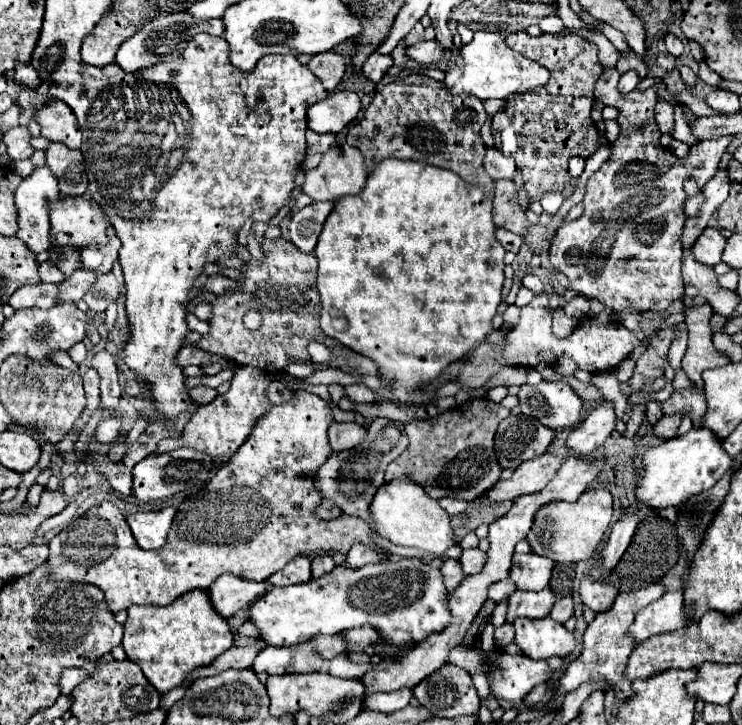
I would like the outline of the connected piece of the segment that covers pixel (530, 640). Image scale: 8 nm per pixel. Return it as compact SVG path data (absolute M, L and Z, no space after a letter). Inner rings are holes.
M552 617L542 619L516 619L516 645L530 659L550 659L550 657L568 657L576 639L562 623L552 621Z

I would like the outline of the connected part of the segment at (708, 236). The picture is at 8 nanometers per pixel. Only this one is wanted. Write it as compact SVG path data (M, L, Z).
M706 227L704 233L698 237L698 241L692 247L692 253L696 257L696 261L706 263L706 265L718 265L722 261L722 251L726 245L726 237L714 229L714 227Z

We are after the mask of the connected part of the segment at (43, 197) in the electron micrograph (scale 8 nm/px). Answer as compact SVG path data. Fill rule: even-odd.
M36 167L32 175L28 175L20 187L16 189L16 207L18 207L18 233L32 253L42 253L48 249L48 205L60 197L58 181L52 171L44 167Z

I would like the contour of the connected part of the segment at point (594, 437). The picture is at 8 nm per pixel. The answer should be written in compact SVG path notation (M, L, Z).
M602 401L590 411L590 415L568 435L566 445L572 455L586 457L600 447L616 427L616 413L612 401Z

